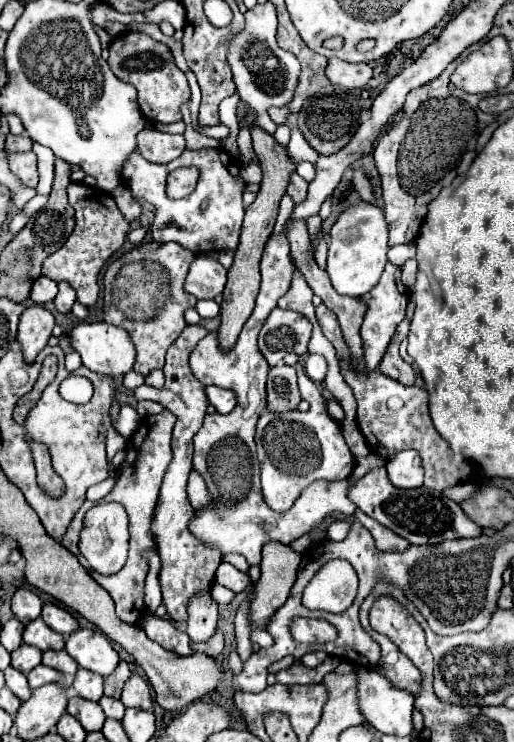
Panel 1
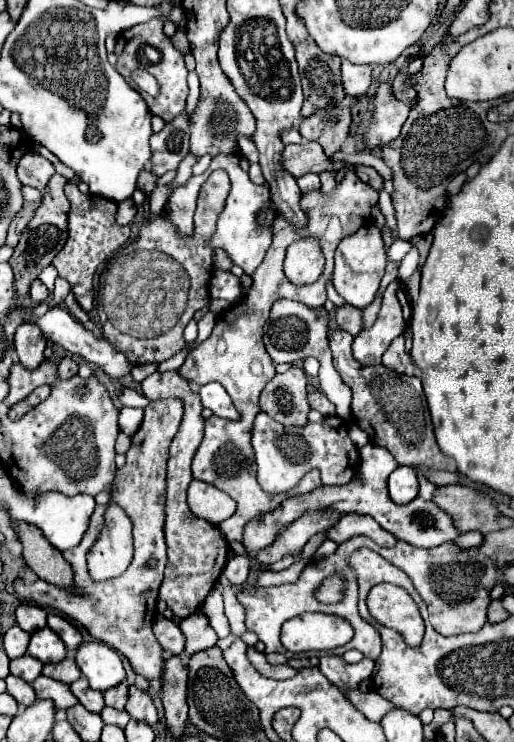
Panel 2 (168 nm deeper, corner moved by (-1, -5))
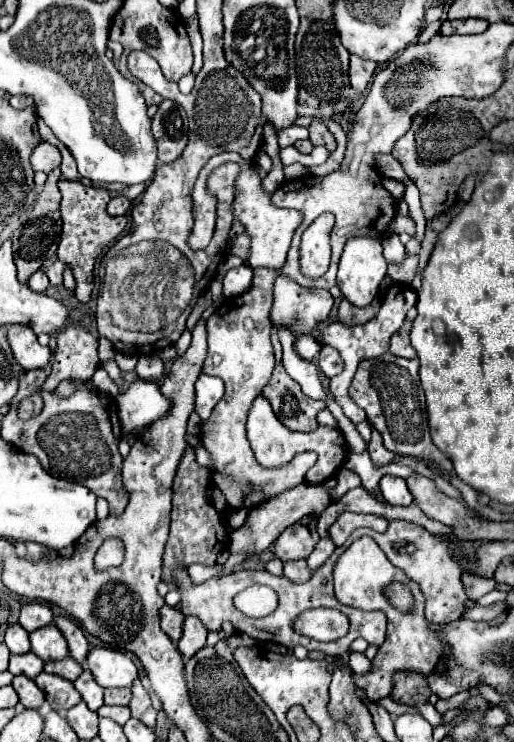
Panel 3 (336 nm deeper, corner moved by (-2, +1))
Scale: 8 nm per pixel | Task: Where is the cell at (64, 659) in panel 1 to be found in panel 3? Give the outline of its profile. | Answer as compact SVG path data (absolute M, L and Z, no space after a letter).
M67 656L65 660L53 660L53 662L47 662L47 664L45 664L45 672L63 676L63 678L67 678L67 680L73 682L73 680L77 680L79 674L83 672L83 666L81 666L77 660L73 660L71 656Z

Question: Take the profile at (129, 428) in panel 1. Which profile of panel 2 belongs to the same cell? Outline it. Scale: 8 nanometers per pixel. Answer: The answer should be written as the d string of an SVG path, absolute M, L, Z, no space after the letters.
M122 408L120 410L120 430L126 436L134 436L142 424L142 408Z

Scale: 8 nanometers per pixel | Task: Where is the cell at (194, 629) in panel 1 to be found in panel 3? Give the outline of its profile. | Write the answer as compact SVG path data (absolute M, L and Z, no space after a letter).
M187 616L183 622L183 636L179 640L179 650L185 656L193 656L197 650L201 650L207 644L207 628L197 620L195 616Z

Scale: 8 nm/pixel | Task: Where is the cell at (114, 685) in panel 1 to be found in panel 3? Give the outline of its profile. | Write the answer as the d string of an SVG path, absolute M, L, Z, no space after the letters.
M107 688L105 690L105 704L127 706L131 698L131 688Z

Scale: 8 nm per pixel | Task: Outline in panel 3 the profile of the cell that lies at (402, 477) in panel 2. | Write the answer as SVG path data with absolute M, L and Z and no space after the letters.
M383 476L381 482L379 482L379 488L381 488L381 494L385 498L387 504L393 504L393 506L409 506L413 502L413 494L409 492L407 484L403 478L397 478L397 476Z

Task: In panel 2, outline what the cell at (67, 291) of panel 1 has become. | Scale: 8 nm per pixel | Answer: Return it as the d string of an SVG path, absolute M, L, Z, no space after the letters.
M56 278L56 286L54 286L54 302L62 304L62 300L66 298L66 294L70 292L70 284L64 278Z

